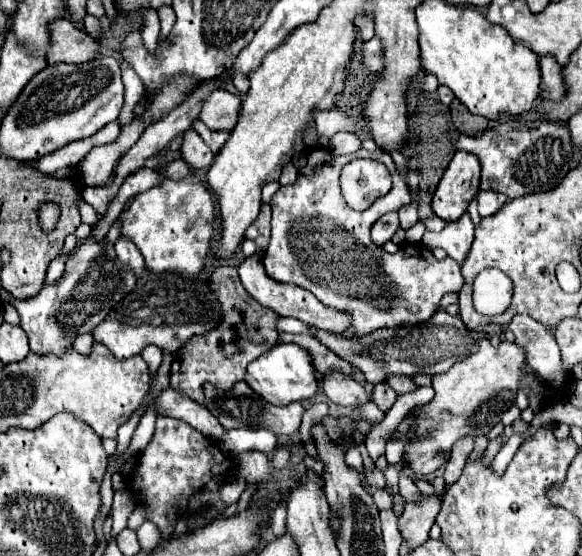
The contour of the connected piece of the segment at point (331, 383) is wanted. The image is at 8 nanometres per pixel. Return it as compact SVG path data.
M339 370L325 372L321 382L327 398L339 406L355 406L355 404L365 404L369 400L369 394L365 392L365 388L357 380L353 380L351 376L345 376Z

